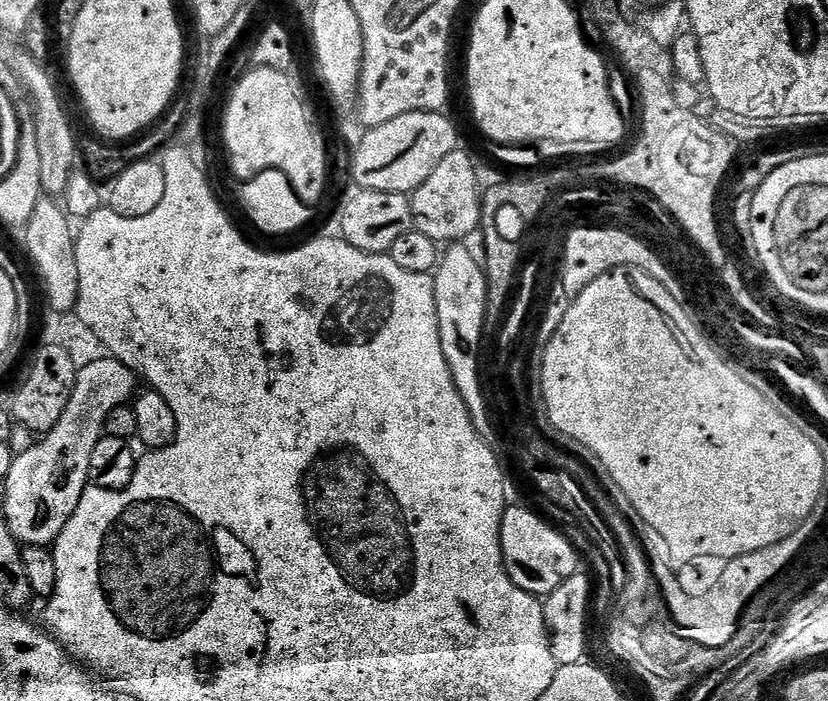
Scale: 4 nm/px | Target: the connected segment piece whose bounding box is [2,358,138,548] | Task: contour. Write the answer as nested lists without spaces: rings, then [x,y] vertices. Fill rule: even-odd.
[[[111,358],[92,360],[76,373],[74,390],[70,394],[70,402],[66,402],[66,410],[62,410],[62,418],[48,432],[43,433],[35,441],[32,448],[13,459],[6,482],[2,485],[4,492],[4,512],[2,519],[7,522],[8,529],[17,544],[30,548],[47,548],[55,545],[58,534],[70,522],[74,510],[78,510],[78,502],[82,494],[90,486],[90,458],[98,438],[105,435],[104,419],[110,410],[123,408],[137,395],[138,377],[122,362]]]

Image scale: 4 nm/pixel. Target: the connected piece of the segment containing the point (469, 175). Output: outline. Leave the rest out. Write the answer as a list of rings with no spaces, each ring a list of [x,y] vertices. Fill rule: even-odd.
[[[457,150],[446,154],[438,166],[434,166],[434,174],[422,182],[415,192],[411,193],[412,202],[412,222],[415,231],[426,234],[426,238],[434,238],[437,242],[464,242],[467,236],[476,236],[480,227],[482,185],[476,177],[476,164],[467,156],[463,150]]]

